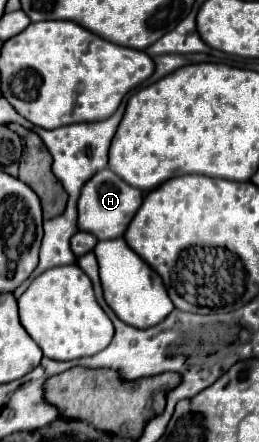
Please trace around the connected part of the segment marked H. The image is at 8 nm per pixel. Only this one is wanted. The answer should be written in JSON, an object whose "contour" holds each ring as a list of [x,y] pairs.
{"contour":[[[104,168],[92,176],[80,192],[78,198],[78,230],[92,232],[98,240],[110,240],[124,236],[132,216],[142,204],[142,190],[126,184],[120,176],[116,176],[110,168]]]}

